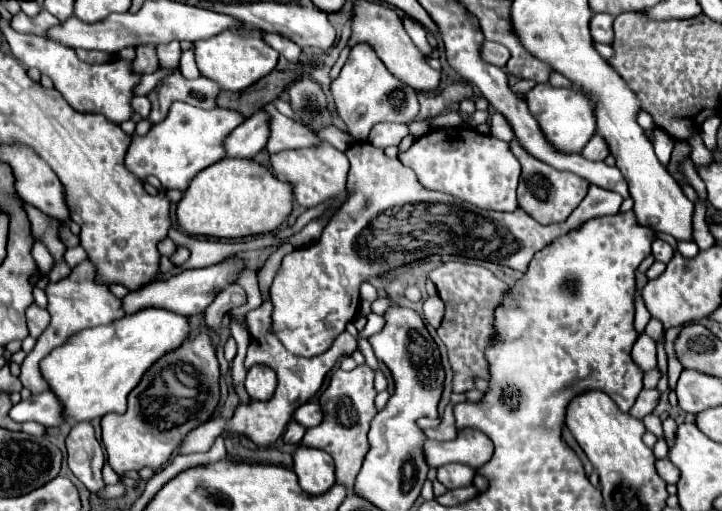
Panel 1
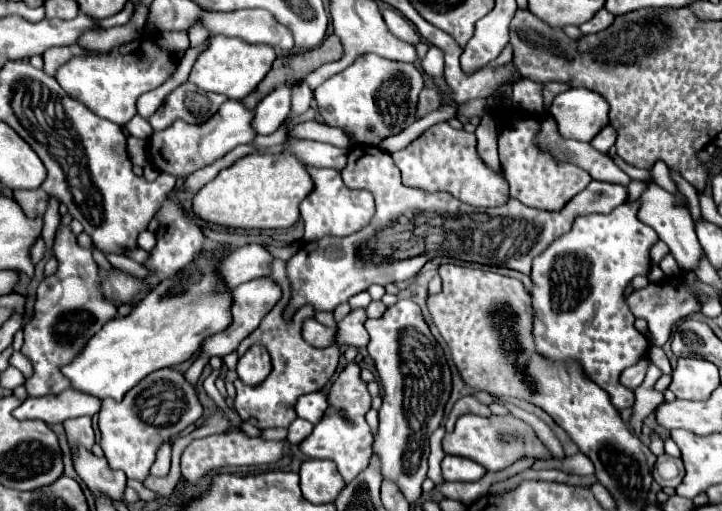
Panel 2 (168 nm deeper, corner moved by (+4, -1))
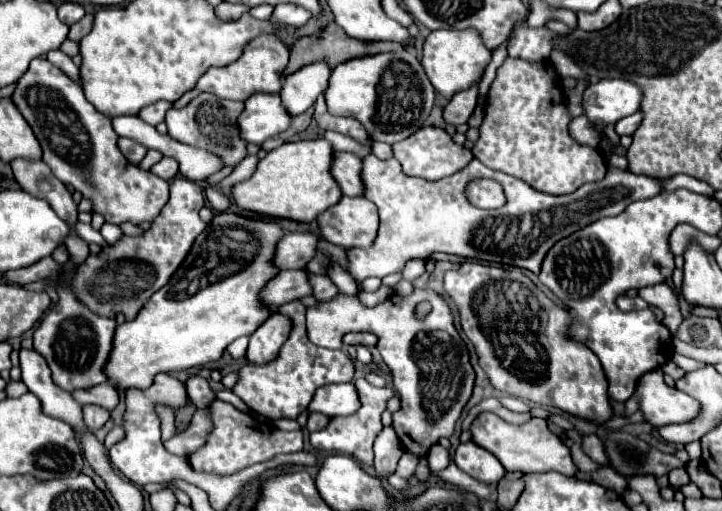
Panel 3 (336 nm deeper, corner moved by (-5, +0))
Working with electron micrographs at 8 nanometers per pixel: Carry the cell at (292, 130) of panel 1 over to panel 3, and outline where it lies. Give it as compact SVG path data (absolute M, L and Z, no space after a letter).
M334 152L332 176L346 196L362 196L364 186L360 180L362 160L352 152Z

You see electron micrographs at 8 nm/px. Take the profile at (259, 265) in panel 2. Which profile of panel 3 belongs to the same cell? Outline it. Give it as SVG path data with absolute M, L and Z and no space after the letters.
M284 234L276 248L272 264L278 270L294 270L304 268L316 252L316 236L312 234Z

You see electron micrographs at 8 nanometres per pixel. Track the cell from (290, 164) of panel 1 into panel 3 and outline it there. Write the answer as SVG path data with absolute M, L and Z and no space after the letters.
M342 196L338 204L330 206L328 210L324 210L318 218L318 228L320 228L320 236L336 246L344 246L344 248L352 248L352 246L370 246L372 240L376 238L378 232L378 208L374 202L366 200L364 196Z

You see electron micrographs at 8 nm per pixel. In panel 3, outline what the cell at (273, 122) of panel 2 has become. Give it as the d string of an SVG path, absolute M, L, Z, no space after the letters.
M310 64L286 76L280 90L282 106L286 108L286 112L292 118L306 112L316 102L318 94L328 88L330 74L332 70L326 64Z

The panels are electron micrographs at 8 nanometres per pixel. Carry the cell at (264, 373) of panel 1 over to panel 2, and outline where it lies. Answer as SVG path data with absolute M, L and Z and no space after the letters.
M251 345L237 363L237 375L245 385L259 385L271 373L271 357L263 345Z

